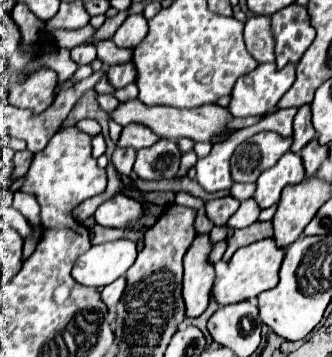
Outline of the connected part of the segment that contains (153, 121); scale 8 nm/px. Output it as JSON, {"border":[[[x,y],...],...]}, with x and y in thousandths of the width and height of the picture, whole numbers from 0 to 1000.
{"border":[[[389,280],[389,286],[370,286],[346,314],[334,314],[334,331],[352,347],[364,347],[364,353],[377,353],[389,342],[437,347],[473,381],[509,387],[509,392],[575,387],[587,398],[636,398],[648,381],[678,381],[678,375],[702,370],[684,353],[702,336],[690,303],[672,303],[672,297],[654,297],[654,291],[630,291],[630,297],[599,297],[599,303],[581,303],[581,308],[557,308],[557,303],[527,303],[527,297],[443,297],[443,291],[425,291],[425,280]]]}

